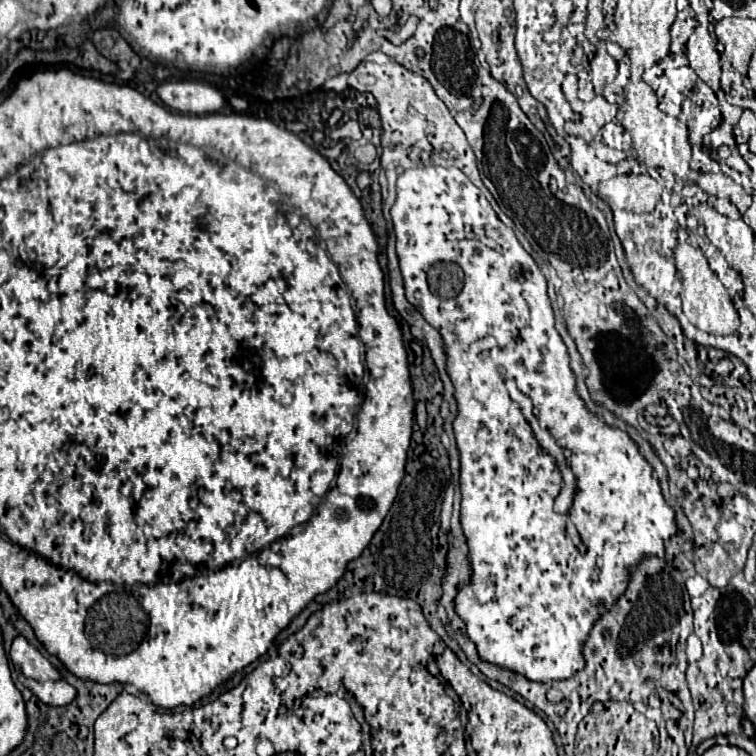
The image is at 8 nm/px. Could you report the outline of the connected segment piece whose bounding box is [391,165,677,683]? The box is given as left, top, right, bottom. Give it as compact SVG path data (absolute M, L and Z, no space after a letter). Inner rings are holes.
M441 165L415 167L415 169L403 171L399 175L399 179L397 179L397 199L395 199L393 207L391 207L391 217L393 217L395 237L397 237L397 255L399 255L399 265L401 265L401 273L403 273L407 301L423 315L423 319L431 327L435 327L441 333L443 343L445 343L447 373L449 373L449 377L453 381L455 399L457 399L457 417L453 421L453 431L455 431L457 449L459 449L459 457L461 457L461 477L459 477L459 483L461 483L461 529L463 529L463 535L465 535L467 547L469 547L471 577L469 577L469 583L459 583L457 585L457 595L453 599L455 613L463 619L463 623L467 627L467 637L475 643L477 653L479 653L479 657L483 661L487 661L491 665L497 665L501 669L519 673L519 675L523 675L523 677L527 677L531 681L537 681L537 683L569 679L569 677L573 677L577 671L581 671L585 667L585 657L583 657L585 639L589 637L589 631L593 629L593 623L601 615L605 615L605 611L609 611L609 607L613 607L613 603L617 603L617 599L625 593L625 587L629 585L629 571L633 571L633 567L637 567L637 563L641 563L641 559L645 559L645 555L657 555L659 559L665 557L665 541L669 541L673 535L677 535L675 511L667 505L667 501L665 501L665 497L661 493L661 483L659 483L659 479L653 477L653 467L641 455L637 443L625 431L613 429L605 421L601 421L593 411L589 411L585 401L577 395L577 389L575 389L575 379L577 377L575 377L575 373L569 367L567 347L565 347L561 335L555 329L555 315L553 315L553 309L551 309L551 303L549 303L547 281L545 281L541 269L537 267L533 257L521 247L519 239L515 237L515 231L509 229L497 217L497 213L493 211L493 207L489 205L485 195L465 177L465 173L461 169L457 169L457 167L441 167ZM487 335L493 335L499 341L495 357L493 357L493 353L483 355L483 357L481 355L469 355L471 341L487 337ZM513 335L519 335L521 341L515 343ZM505 375L513 377L517 387L519 387L519 391L533 399L535 415L537 415L539 423L545 429L549 429L551 435L557 439L557 445L565 449L569 465L579 475L579 491L577 491L577 497L575 497L575 507L571 511L571 521L577 525L581 541L587 547L589 555L583 555L583 557L577 555L579 551L573 545L573 541L567 537L567 531L565 531L565 515L559 515L559 513L553 511L553 499L559 495L561 485L563 485L561 471L559 471L555 459L537 443L529 423L521 415L519 403L509 399L509 393L505 389Z

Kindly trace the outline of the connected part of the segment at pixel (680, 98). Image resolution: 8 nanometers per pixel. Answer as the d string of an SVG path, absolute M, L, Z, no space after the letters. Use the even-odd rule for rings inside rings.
M669 54L663 58L663 62L657 63L651 69L645 70L642 79L656 92L659 97L675 97L675 105L685 105L685 124L688 124L689 135L690 129L696 132L696 141L693 141L692 164L694 167L700 167L700 172L712 171L712 159L709 158L707 148L703 145L703 136L718 128L723 121L718 100L715 92L701 80L695 71L690 67L689 61L684 54Z

